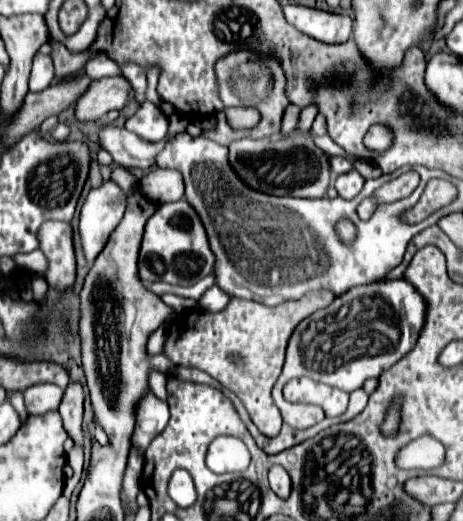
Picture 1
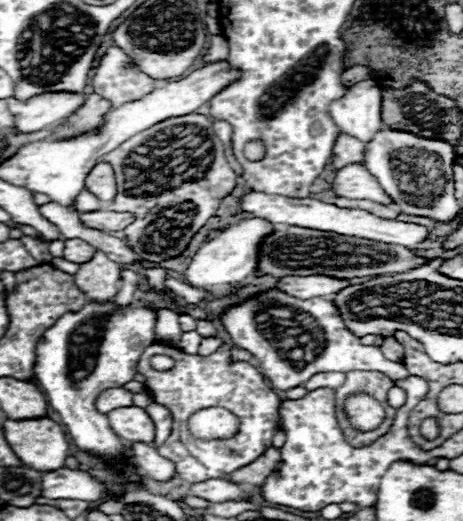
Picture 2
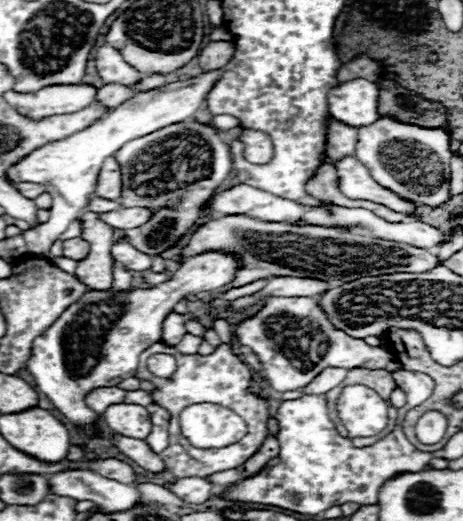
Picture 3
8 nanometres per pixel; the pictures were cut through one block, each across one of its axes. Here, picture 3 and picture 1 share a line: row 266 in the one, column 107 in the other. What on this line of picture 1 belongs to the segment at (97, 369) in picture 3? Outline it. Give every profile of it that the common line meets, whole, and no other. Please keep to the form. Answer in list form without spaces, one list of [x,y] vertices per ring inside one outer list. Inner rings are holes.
[[[106,180],[96,190],[90,190],[80,212],[80,236],[88,262],[102,252],[110,232],[122,220],[124,210],[126,194],[112,180]]]

